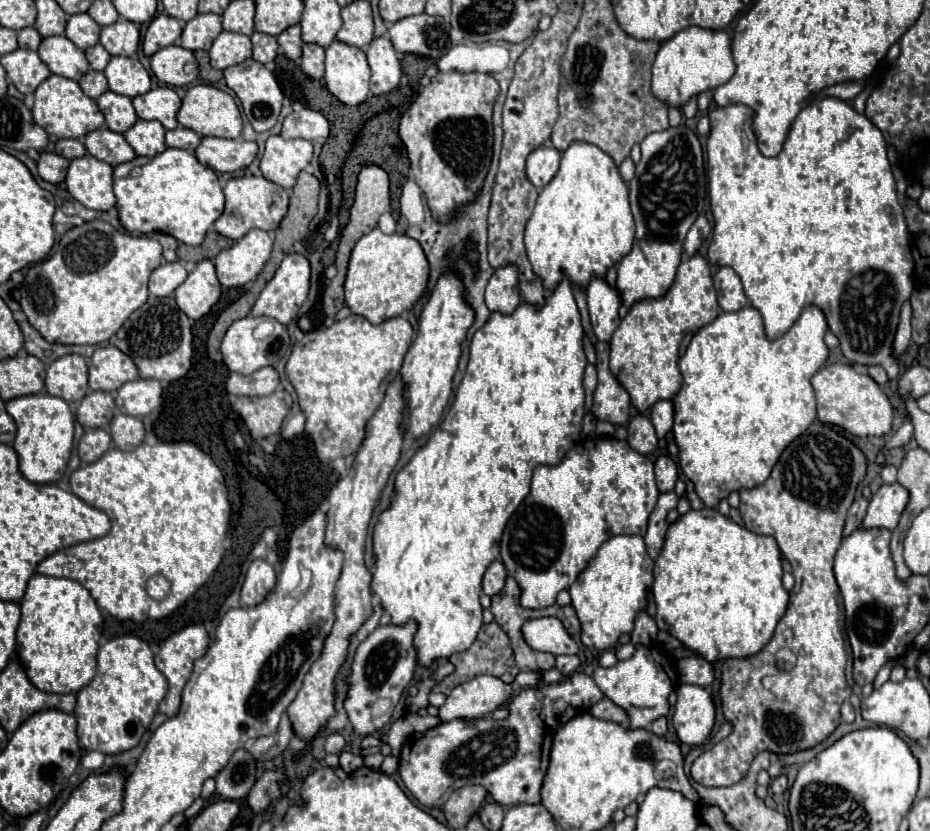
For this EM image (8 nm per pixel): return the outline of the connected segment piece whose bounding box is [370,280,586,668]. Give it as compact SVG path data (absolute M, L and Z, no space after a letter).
M562 280L556 290L548 296L546 306L542 310L532 308L532 304L520 304L512 314L504 316L494 312L490 320L474 334L470 344L470 362L468 370L456 390L456 400L452 410L442 420L440 428L430 436L430 440L416 450L416 454L410 458L410 462L396 474L394 480L394 496L390 500L390 506L378 516L378 524L374 528L374 568L372 568L372 582L370 590L376 594L382 602L384 612L390 616L390 624L394 626L406 626L408 620L414 620L418 624L418 630L414 634L414 648L416 648L416 662L424 668L432 668L432 664L440 658L450 658L452 654L464 652L472 646L476 640L476 634L483 625L483 608L480 606L480 592L482 592L482 579L486 568L498 558L500 554L500 538L504 532L504 526L512 512L522 504L522 500L530 492L530 480L536 466L556 466L570 444L579 444L581 424L586 414L584 406L584 388L582 388L582 376L586 366L586 356L582 350L582 324L580 324L580 312L574 300L572 284L568 280Z

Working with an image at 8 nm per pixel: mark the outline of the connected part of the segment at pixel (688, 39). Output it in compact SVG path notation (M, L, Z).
M690 26L680 30L676 36L660 44L652 66L652 94L666 106L684 108L692 96L726 84L736 72L736 64L730 52L730 38L726 30L712 32Z

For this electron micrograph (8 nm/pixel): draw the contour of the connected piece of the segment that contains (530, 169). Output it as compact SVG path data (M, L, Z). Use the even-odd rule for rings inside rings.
M550 146L534 150L526 160L526 174L536 188L544 188L560 170L560 152Z

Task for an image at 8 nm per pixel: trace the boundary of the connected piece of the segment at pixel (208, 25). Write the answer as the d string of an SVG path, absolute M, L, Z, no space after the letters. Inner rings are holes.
M198 14L184 24L180 46L188 50L210 50L214 38L222 32L218 14Z

